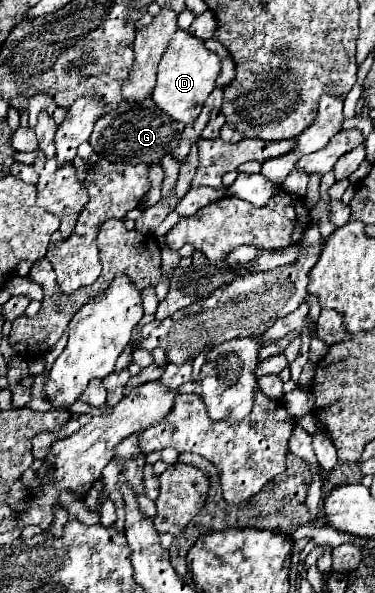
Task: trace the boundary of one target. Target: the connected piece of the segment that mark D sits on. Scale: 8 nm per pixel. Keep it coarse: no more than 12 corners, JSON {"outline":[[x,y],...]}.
{"outline":[[178,29],[152,101],[188,125],[216,87],[220,57]]}

